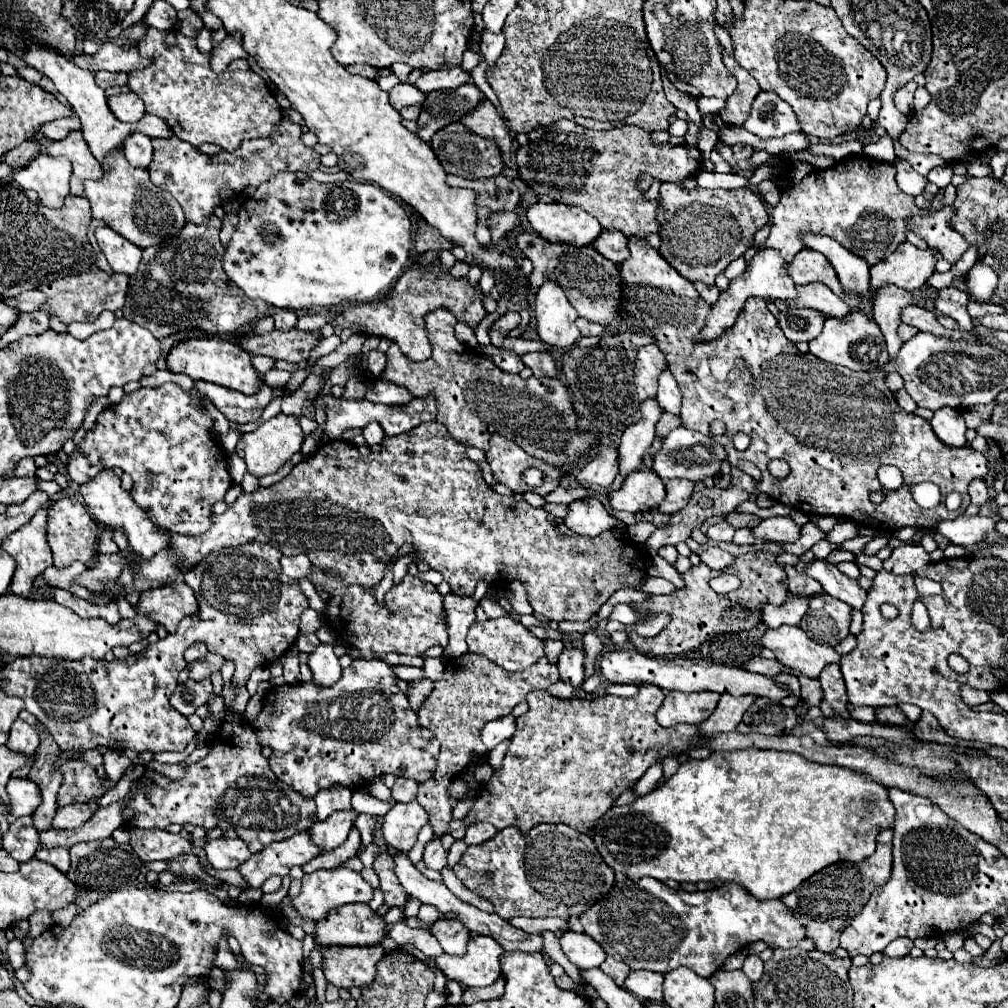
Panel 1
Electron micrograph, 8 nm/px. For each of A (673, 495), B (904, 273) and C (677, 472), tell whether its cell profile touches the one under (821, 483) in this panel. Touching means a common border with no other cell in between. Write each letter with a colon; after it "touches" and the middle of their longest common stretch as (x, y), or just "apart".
A: touches (683, 507)
B: apart
C: touches (696, 431)

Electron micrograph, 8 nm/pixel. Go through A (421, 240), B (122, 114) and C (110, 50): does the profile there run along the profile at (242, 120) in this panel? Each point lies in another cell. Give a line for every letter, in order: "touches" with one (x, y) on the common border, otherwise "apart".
A: apart
B: touches (141, 99)
C: touches (142, 56)

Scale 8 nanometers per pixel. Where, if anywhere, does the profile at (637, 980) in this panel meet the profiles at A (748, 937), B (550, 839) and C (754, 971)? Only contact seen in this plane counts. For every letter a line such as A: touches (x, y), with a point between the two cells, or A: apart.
A: touches (648, 970)
B: apart
C: apart

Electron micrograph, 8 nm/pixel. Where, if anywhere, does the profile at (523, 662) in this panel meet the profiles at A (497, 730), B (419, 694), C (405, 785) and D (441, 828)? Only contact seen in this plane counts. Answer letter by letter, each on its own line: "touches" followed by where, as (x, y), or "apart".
A: apart
B: apart
C: apart
D: touches (501, 666)

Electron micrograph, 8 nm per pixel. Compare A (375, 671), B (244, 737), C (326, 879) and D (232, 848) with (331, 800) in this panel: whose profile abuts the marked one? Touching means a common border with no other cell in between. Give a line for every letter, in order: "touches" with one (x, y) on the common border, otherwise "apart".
A: touches (332, 787)
B: touches (315, 808)
C: apart
D: apart

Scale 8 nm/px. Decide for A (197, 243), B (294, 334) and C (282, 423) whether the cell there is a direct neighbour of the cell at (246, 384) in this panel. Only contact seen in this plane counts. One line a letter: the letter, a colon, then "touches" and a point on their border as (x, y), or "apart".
A: touches (218, 335)
B: touches (242, 347)
C: apart

